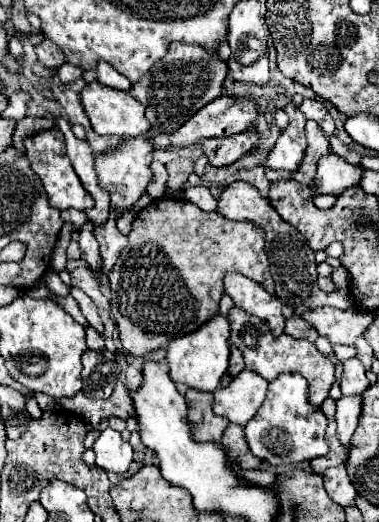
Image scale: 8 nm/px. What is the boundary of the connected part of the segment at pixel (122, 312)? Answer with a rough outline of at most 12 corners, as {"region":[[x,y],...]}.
{"region":[[191,201],[139,213],[109,275],[143,357],[219,307],[225,271],[275,293],[263,231]]}

